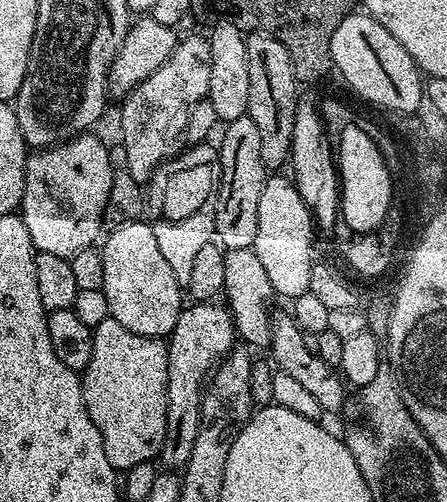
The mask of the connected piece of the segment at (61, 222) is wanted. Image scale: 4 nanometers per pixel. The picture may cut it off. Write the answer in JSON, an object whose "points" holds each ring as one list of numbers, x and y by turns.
{"points":[[88,131,53,145,49,149,34,150,28,156,23,184,21,216,25,227,29,227,29,239,36,250,49,255,61,255,70,259,77,251,92,248,104,232,107,200,113,183,113,170,109,159,109,148,94,132]]}

